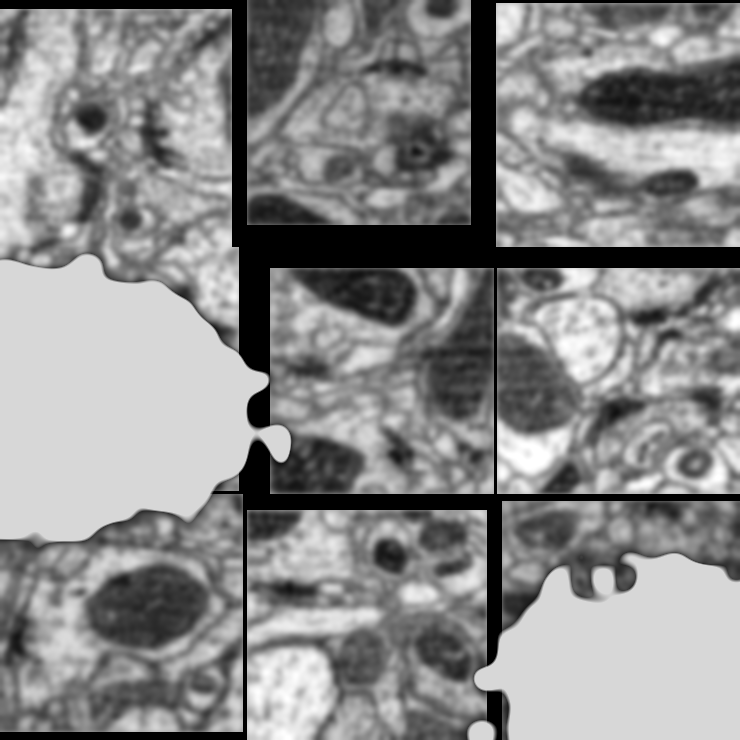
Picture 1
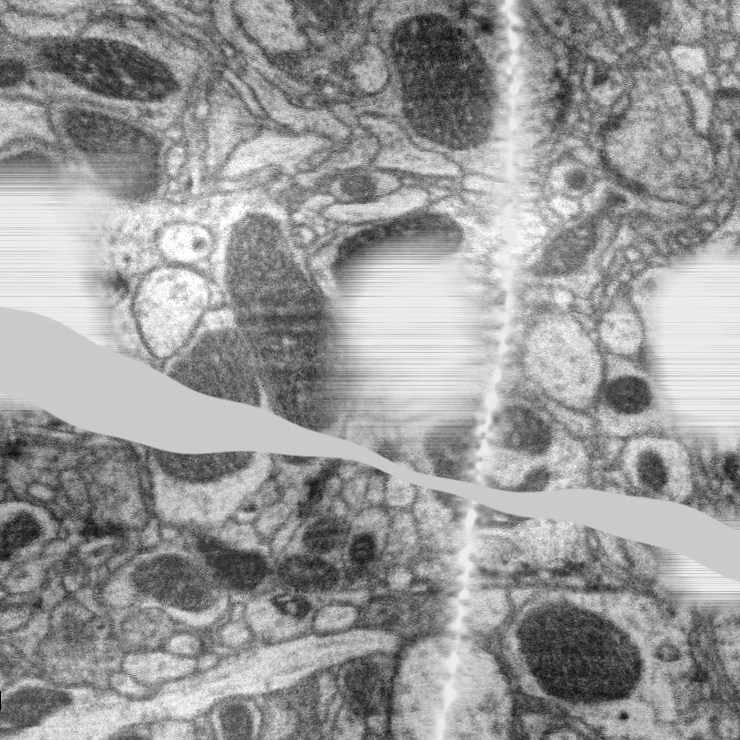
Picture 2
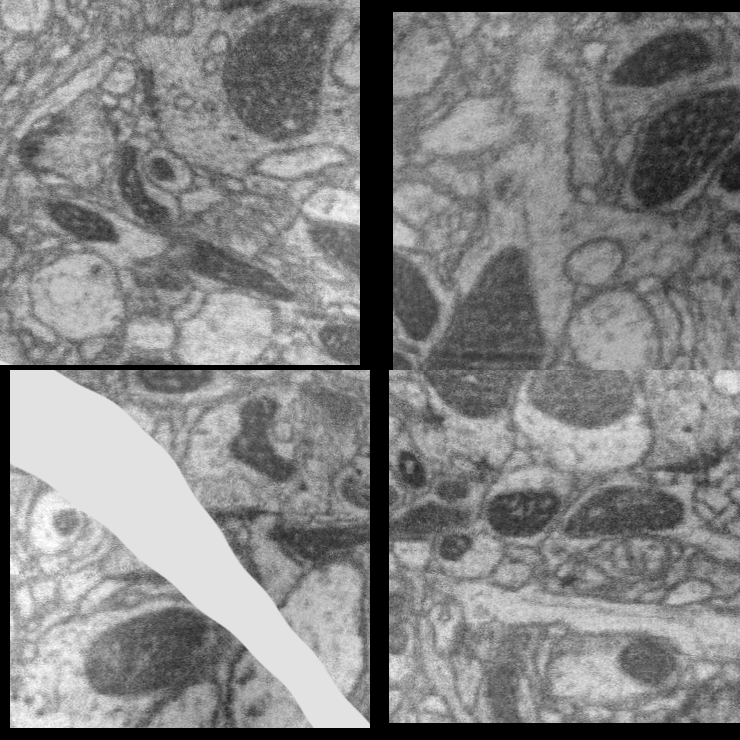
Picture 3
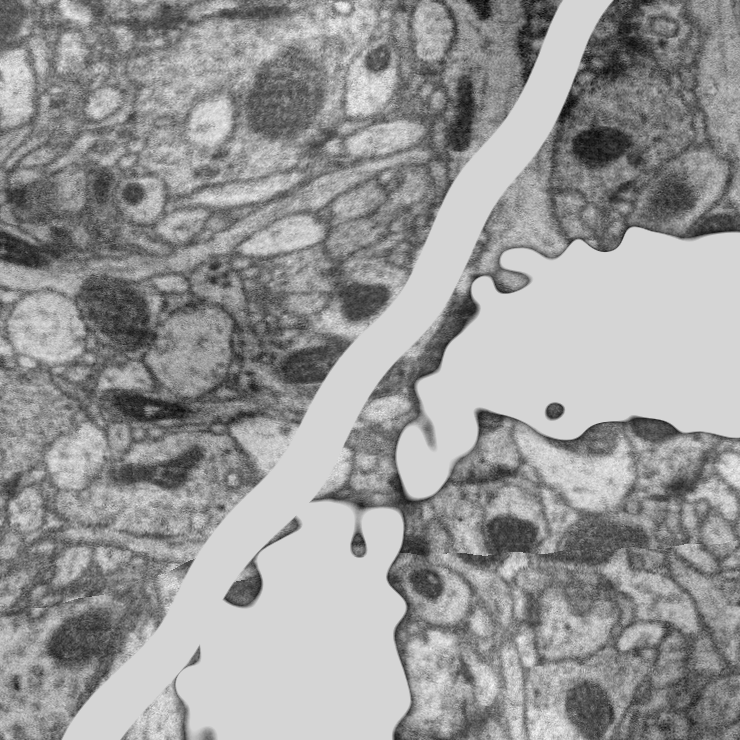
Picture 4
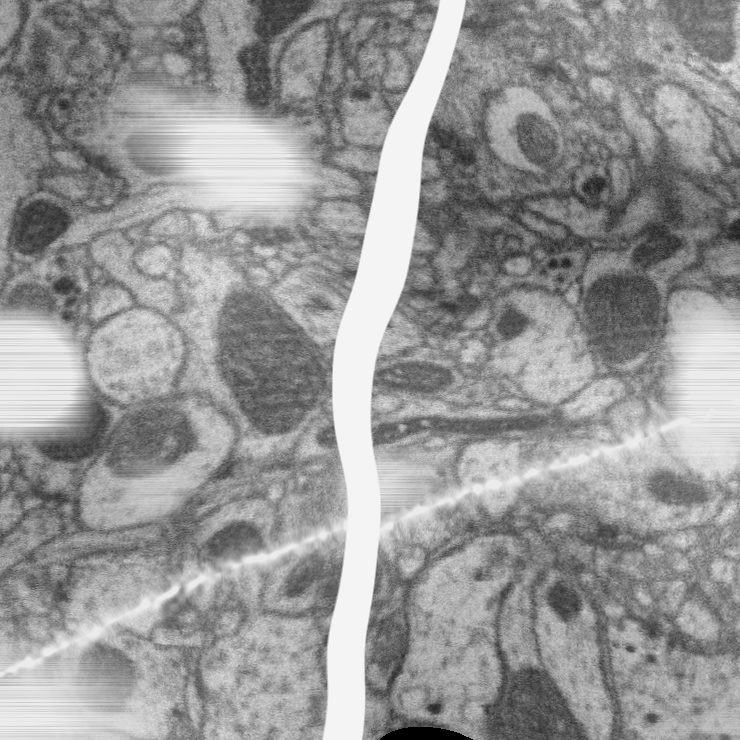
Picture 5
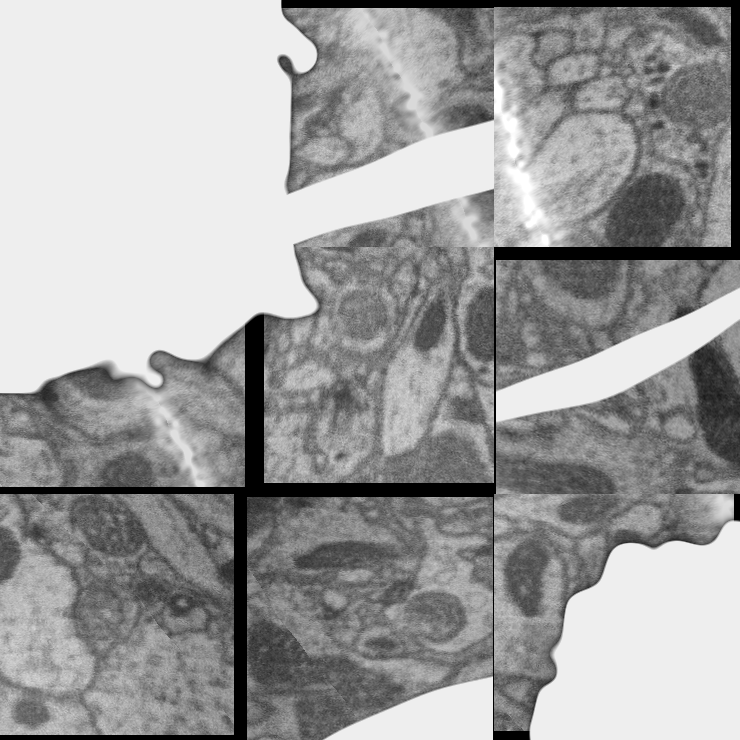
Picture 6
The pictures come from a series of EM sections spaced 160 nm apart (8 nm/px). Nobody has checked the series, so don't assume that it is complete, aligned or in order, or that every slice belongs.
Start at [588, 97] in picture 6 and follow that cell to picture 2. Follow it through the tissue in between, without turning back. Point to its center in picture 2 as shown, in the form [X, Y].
[123, 325]

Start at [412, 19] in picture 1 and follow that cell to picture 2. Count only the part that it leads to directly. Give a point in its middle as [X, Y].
[267, 14]

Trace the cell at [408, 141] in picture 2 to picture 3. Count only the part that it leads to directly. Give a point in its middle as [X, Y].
[285, 167]

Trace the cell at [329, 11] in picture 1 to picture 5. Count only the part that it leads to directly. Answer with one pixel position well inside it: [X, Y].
[367, 122]

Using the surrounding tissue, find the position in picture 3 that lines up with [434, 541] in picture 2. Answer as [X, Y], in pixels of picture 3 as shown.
[343, 480]

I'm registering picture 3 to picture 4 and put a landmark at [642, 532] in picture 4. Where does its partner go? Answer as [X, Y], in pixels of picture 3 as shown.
[671, 506]

